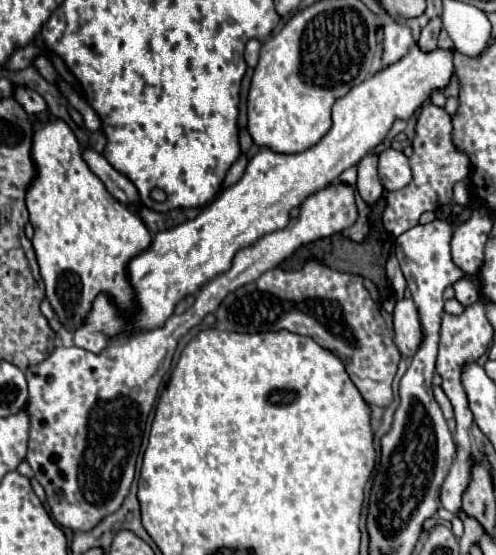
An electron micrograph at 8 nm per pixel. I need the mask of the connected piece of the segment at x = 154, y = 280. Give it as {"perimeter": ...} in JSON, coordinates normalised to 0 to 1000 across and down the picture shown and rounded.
{"perimeter":[[[835,77],[806,110],[774,121],[758,135],[710,157],[710,171],[694,171],[677,182],[669,207],[673,225],[633,265],[609,276],[556,276],[544,265],[524,265],[524,272],[500,290],[500,301],[476,333],[452,341],[395,395],[315,420],[302,449],[262,470],[258,495],[278,528],[274,542],[282,550],[274,578],[254,586],[218,535],[202,532],[185,546],[185,564],[177,564],[173,582],[149,600],[149,618],[185,636],[202,636],[238,596],[270,604],[290,593],[331,586],[363,539],[395,532],[407,510],[419,510],[460,488],[480,449],[508,441],[528,423],[573,413],[593,373],[601,373],[633,344],[677,326],[690,308],[742,279],[746,268],[778,247],[798,214],[823,218],[855,189],[855,182],[871,175],[871,168],[895,164],[907,153],[915,132],[919,121],[911,88],[879,85],[871,92],[855,92],[843,77]]]}

